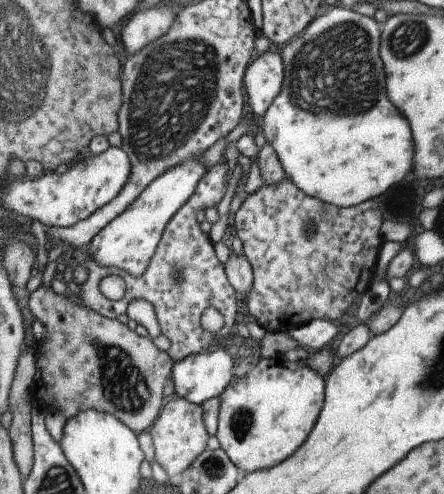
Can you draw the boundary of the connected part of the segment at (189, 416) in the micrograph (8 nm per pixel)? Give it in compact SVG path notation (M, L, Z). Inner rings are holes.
M172 396L162 411L161 418L149 431L156 449L156 460L170 476L184 474L197 462L210 446L211 432L206 428L206 410L201 404L194 404L188 398Z

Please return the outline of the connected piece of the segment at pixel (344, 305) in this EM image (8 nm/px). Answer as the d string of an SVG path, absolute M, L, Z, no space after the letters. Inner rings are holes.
M285 178L280 184L270 184L270 186L266 184L258 189L257 192L243 201L243 205L235 214L237 236L243 241L244 252L248 256L248 260L252 262L256 275L256 284L254 284L252 292L249 293L247 302L248 314L252 316L252 320L257 321L267 331L286 332L297 326L305 325L309 320L330 319L332 321L340 318L348 310L348 298L350 298L350 304L356 302L360 298L360 294L365 294L366 290L369 289L368 286L371 286L379 252L385 242L380 232L382 222L384 222L382 212L378 210L378 204L372 200L348 208L326 204L325 201L318 200L318 197L311 197L309 193L302 192L302 188L292 178Z

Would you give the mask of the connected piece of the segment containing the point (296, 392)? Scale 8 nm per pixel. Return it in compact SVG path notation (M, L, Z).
M276 354L270 358L262 358L244 377L234 375L230 388L219 397L220 418L216 437L220 448L230 454L238 468L254 472L262 468L274 468L302 448L304 440L316 424L318 412L324 402L324 380L308 366L302 366L301 361L290 364L283 355Z

